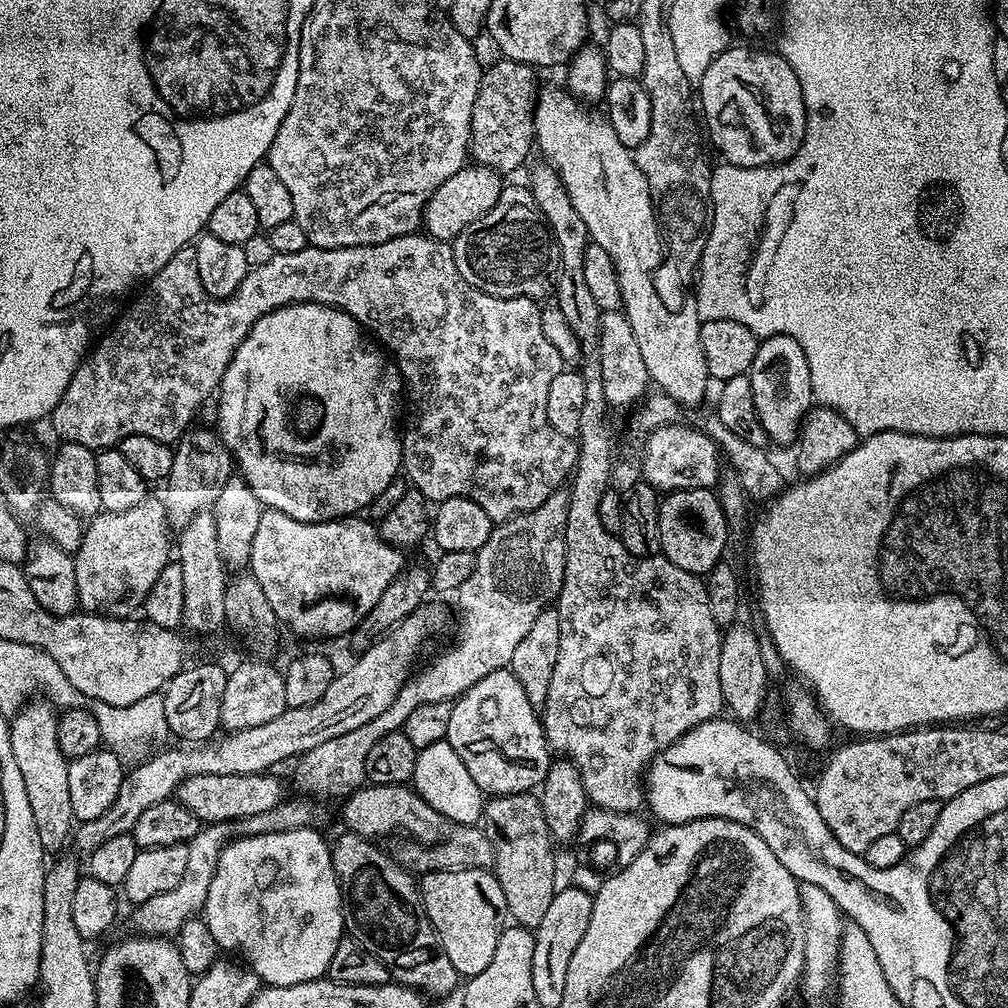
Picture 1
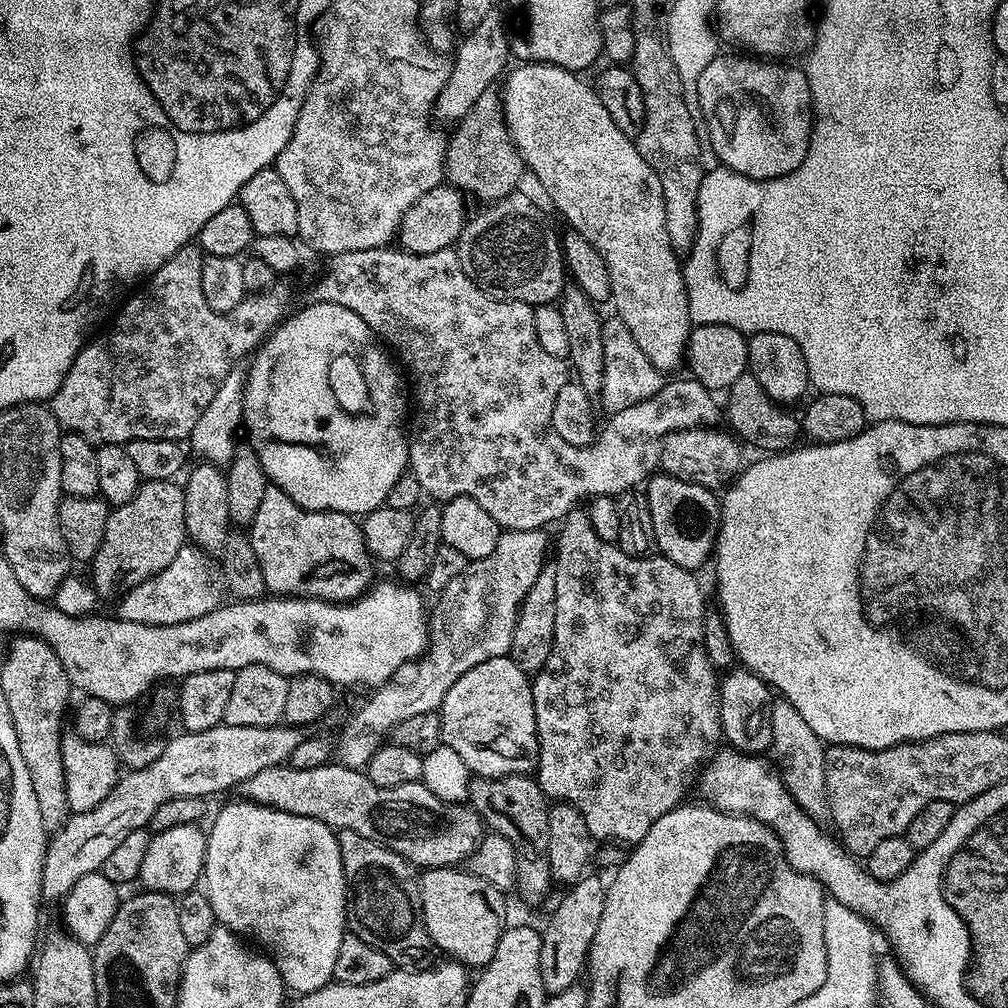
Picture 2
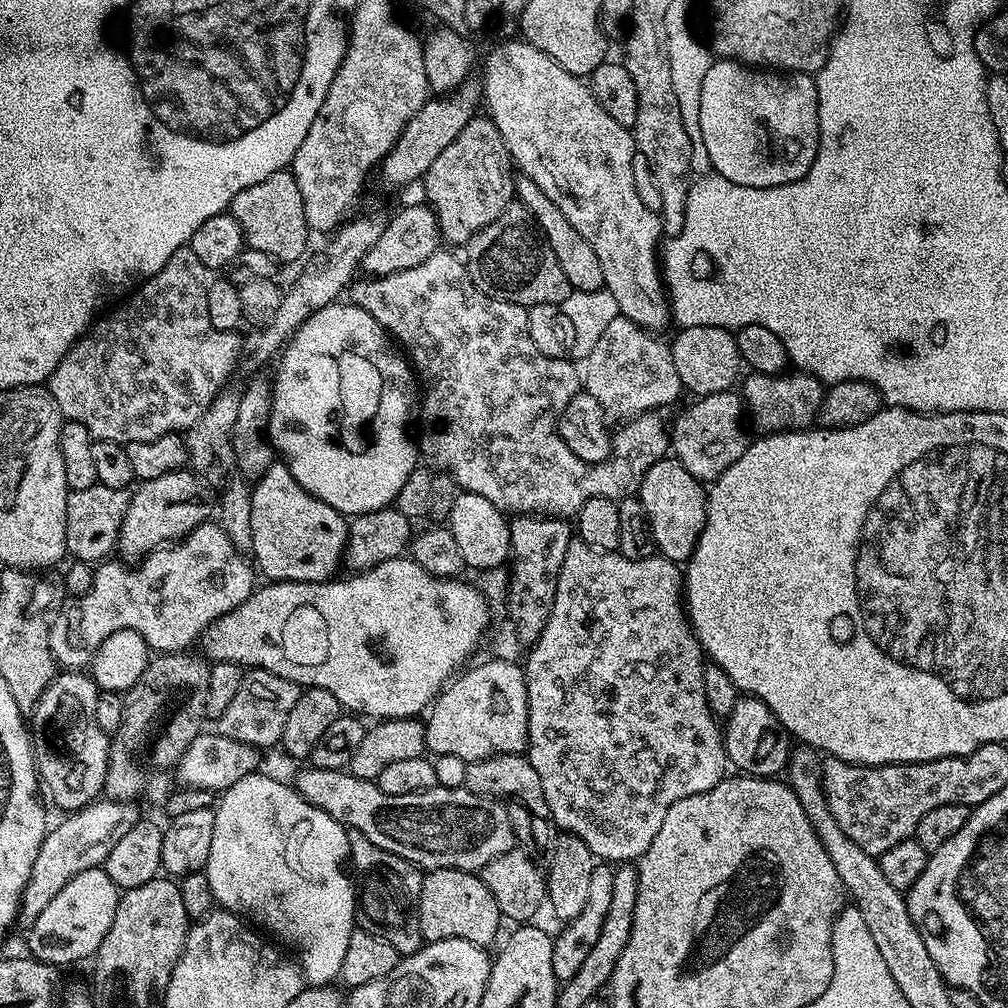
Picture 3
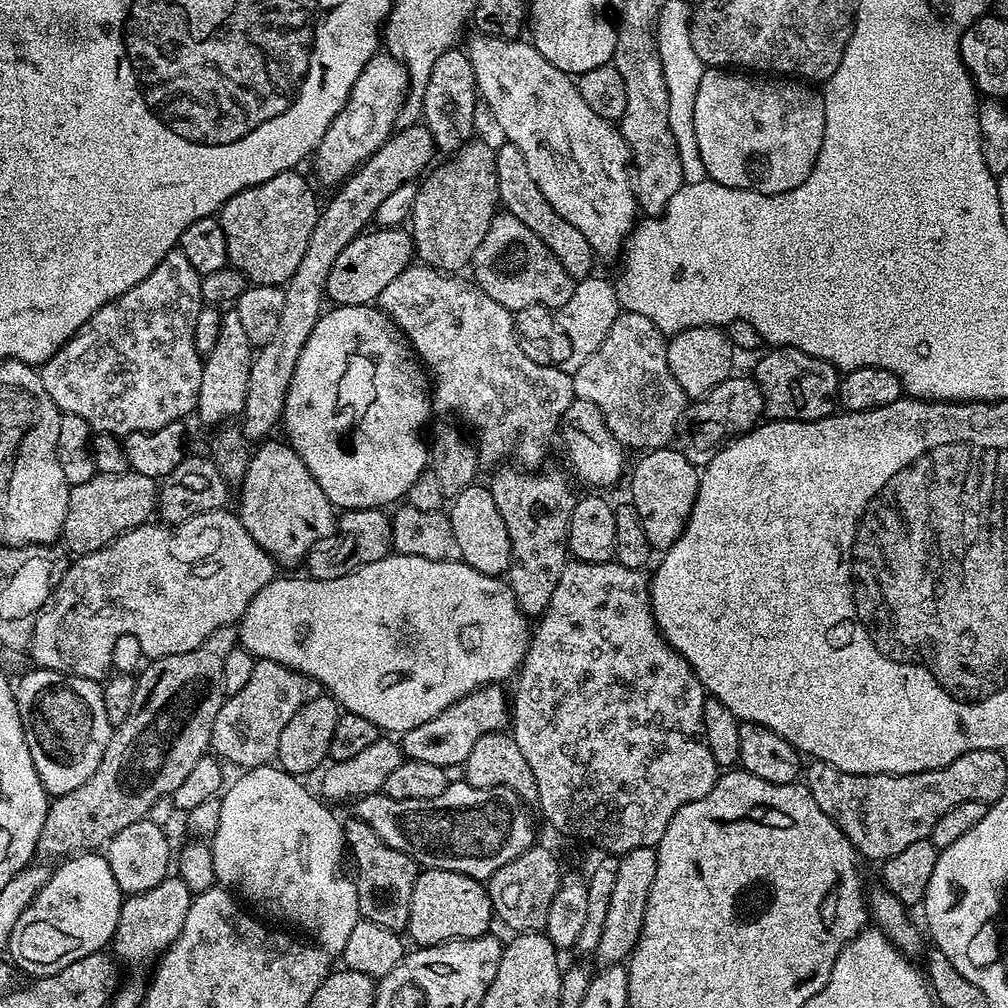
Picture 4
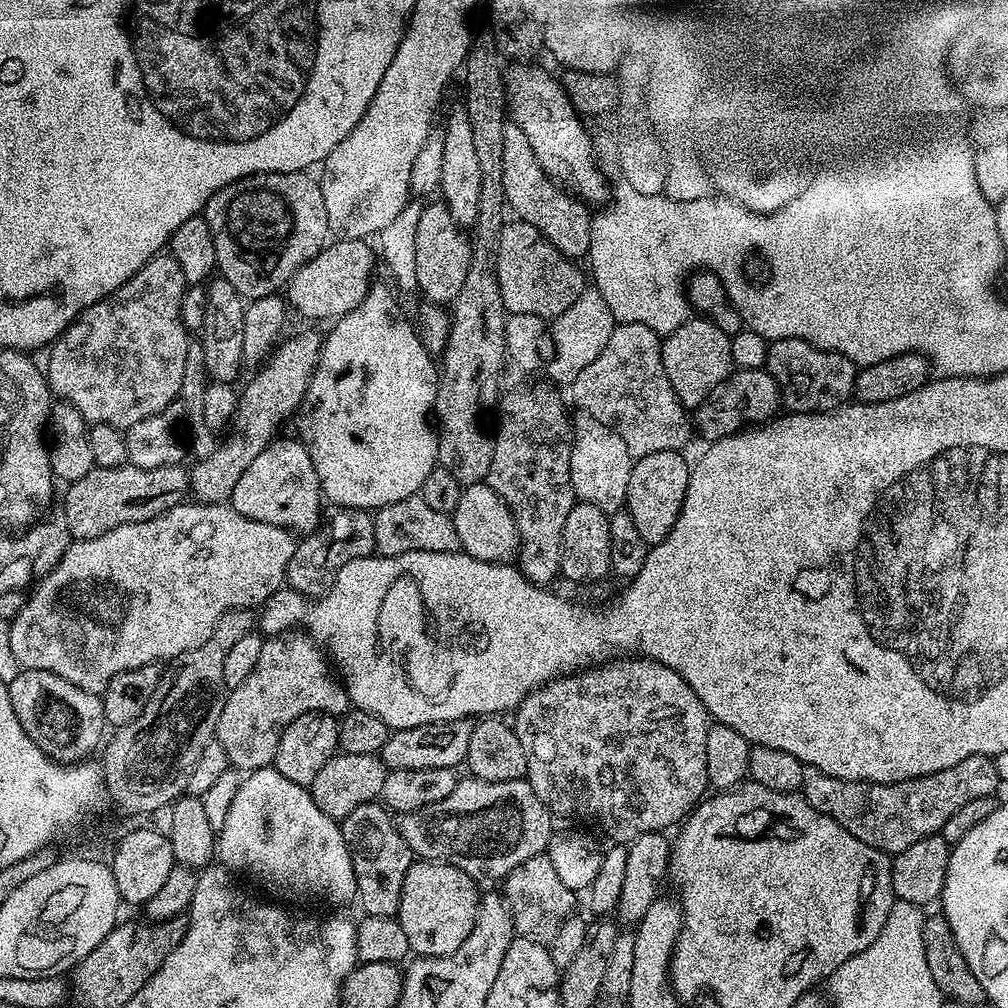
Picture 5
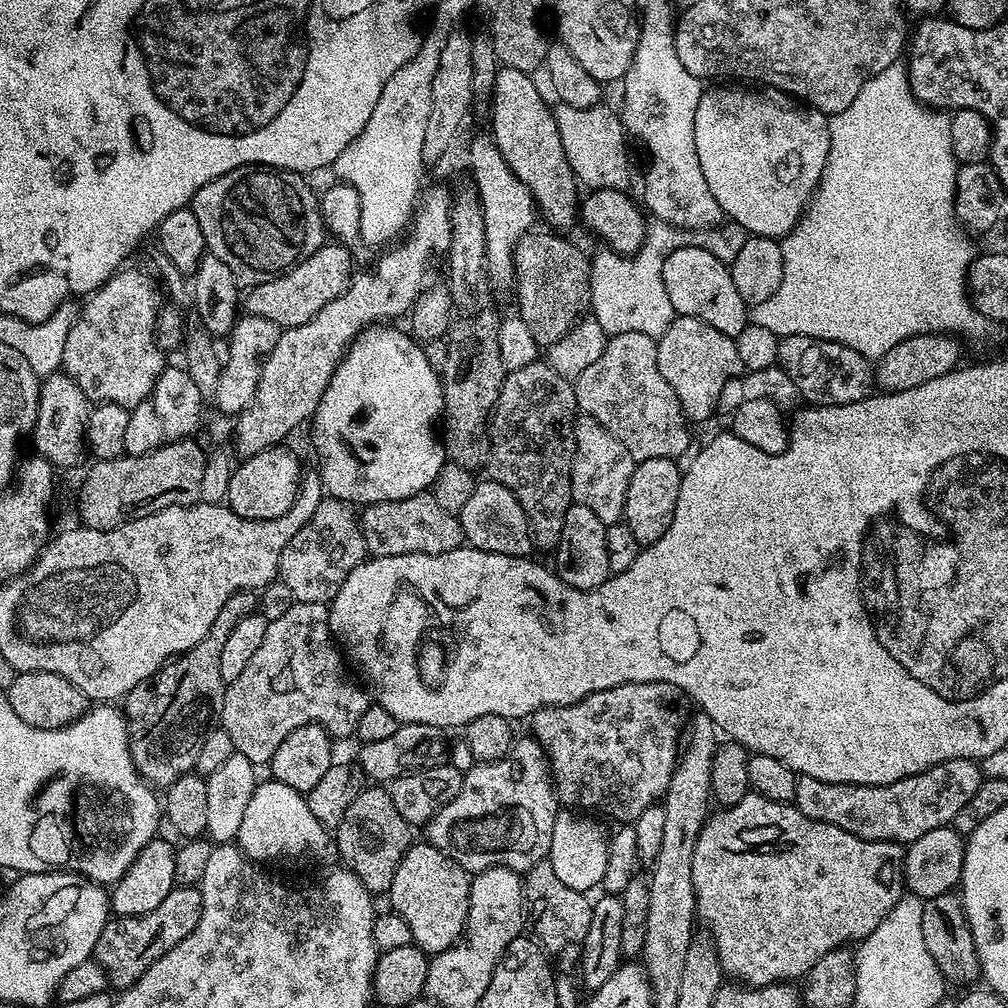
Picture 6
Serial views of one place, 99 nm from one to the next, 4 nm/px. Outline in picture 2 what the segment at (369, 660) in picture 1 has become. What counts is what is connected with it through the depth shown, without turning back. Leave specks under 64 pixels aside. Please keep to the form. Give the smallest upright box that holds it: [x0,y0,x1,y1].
[41,722,302,901]

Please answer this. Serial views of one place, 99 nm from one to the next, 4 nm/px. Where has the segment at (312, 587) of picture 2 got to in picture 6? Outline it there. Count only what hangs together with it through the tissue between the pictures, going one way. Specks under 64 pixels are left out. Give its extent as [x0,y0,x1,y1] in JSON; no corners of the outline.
[227,446,301,520]

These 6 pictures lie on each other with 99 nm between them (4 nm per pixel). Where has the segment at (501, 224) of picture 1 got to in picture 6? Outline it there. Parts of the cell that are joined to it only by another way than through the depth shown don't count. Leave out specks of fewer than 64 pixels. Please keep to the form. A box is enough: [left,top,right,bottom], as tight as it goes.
[512,230,590,350]

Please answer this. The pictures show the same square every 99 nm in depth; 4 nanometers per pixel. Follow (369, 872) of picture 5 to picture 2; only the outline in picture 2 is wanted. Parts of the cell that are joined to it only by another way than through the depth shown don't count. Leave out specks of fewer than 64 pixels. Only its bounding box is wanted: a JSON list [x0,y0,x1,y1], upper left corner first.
[338,828,434,969]

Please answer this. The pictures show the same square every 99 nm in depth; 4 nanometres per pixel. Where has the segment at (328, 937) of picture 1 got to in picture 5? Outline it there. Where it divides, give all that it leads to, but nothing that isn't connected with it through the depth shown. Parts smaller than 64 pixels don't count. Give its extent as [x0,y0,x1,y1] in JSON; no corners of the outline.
[218,766,356,904]

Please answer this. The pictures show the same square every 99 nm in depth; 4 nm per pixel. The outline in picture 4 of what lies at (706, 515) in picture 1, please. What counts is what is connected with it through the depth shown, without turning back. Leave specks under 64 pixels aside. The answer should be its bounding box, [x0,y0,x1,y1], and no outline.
[630,446,700,554]

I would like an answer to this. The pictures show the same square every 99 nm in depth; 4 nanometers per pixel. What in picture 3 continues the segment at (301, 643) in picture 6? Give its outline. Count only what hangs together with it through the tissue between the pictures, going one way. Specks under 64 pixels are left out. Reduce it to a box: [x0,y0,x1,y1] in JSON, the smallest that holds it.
[215,668,301,750]

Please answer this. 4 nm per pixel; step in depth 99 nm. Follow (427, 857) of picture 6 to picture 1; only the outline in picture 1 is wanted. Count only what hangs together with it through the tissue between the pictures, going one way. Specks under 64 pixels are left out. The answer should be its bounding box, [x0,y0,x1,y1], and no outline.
[418,868,509,978]

